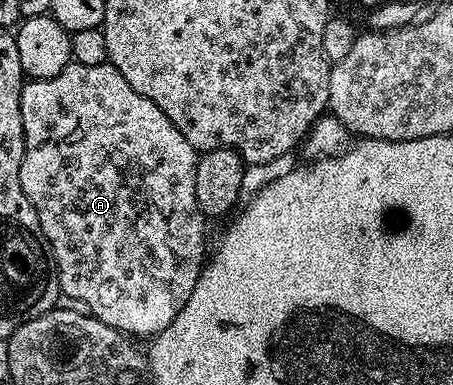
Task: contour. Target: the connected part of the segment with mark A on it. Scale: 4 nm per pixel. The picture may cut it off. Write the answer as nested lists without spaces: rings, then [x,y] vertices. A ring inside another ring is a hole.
[[[71,62],[64,70],[60,70],[60,74],[56,74],[56,78],[27,79],[20,94],[20,118],[24,122],[24,158],[20,162],[20,186],[24,194],[28,194],[28,202],[32,202],[32,206],[38,211],[44,238],[50,243],[54,265],[58,268],[61,295],[70,299],[67,301],[77,302],[79,305],[87,304],[82,306],[88,309],[89,315],[131,338],[157,336],[168,327],[172,318],[176,318],[176,314],[180,314],[184,302],[188,302],[188,294],[192,294],[208,256],[208,220],[196,202],[196,166],[199,153],[190,145],[188,138],[184,138],[184,134],[180,134],[180,130],[172,126],[168,114],[164,114],[164,110],[160,110],[156,102],[144,98],[144,94],[136,94],[136,90],[132,90],[132,86],[124,82],[124,78],[109,62],[100,66],[84,66]]]

